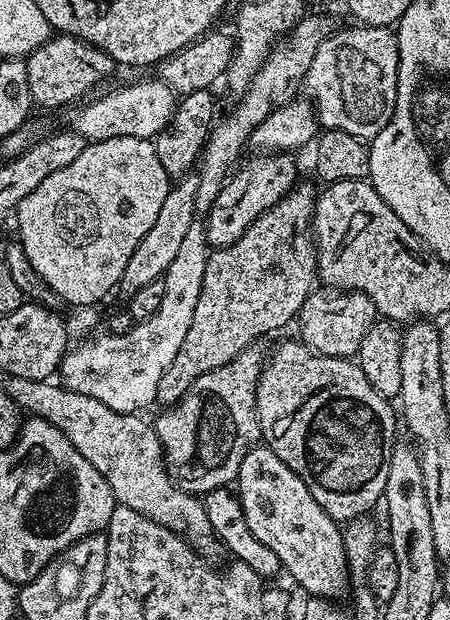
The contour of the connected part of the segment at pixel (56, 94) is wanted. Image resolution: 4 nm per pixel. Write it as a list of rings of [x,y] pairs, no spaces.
[[[53,34],[42,46],[26,57],[26,74],[29,75],[33,105],[44,108],[64,108],[75,100],[83,101],[91,88],[96,88],[112,71],[117,71],[116,61],[101,48],[84,40],[63,34]]]

